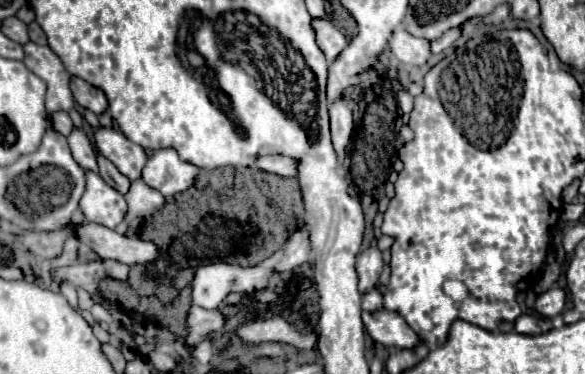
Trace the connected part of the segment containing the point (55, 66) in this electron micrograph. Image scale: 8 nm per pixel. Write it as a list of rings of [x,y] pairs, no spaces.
[[[33,41],[23,45],[25,59],[29,71],[33,71],[37,77],[41,77],[47,83],[47,97],[45,97],[45,109],[49,113],[53,111],[69,111],[75,105],[73,93],[69,89],[71,75],[63,67],[61,59],[43,45],[37,45]]]

